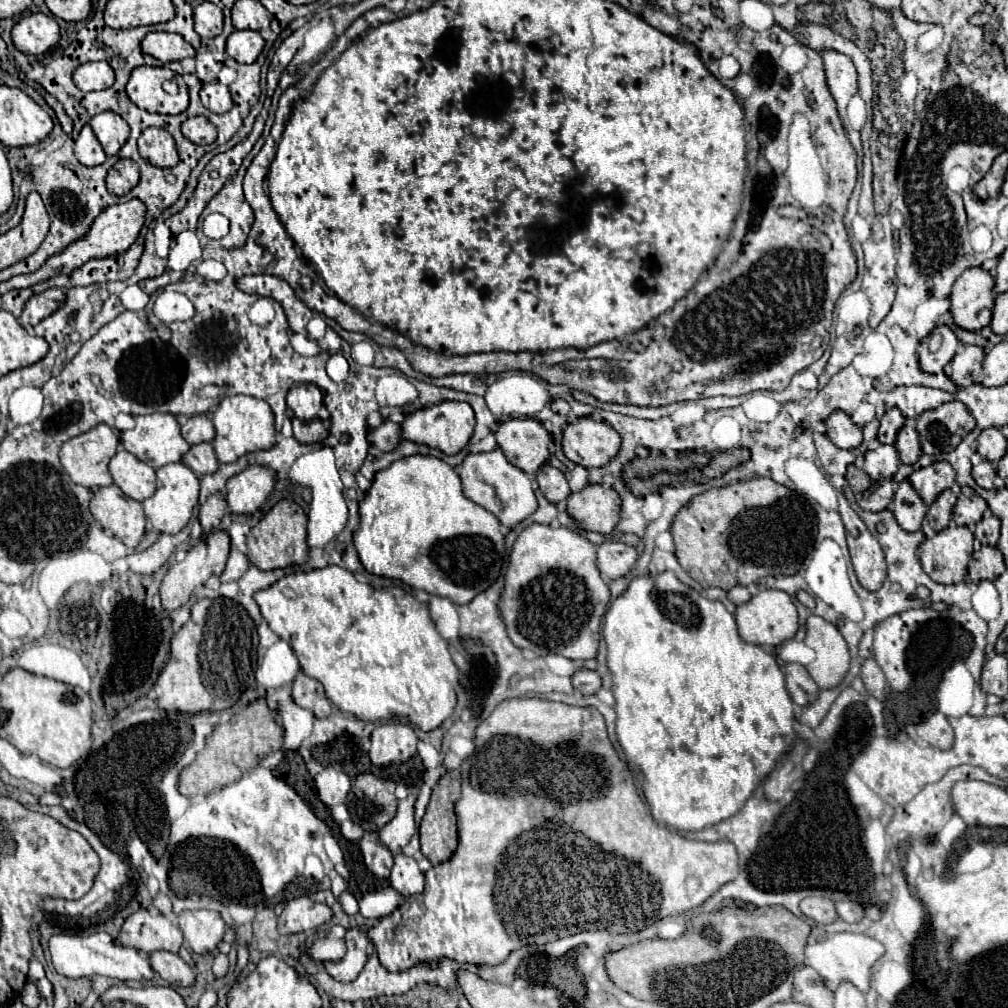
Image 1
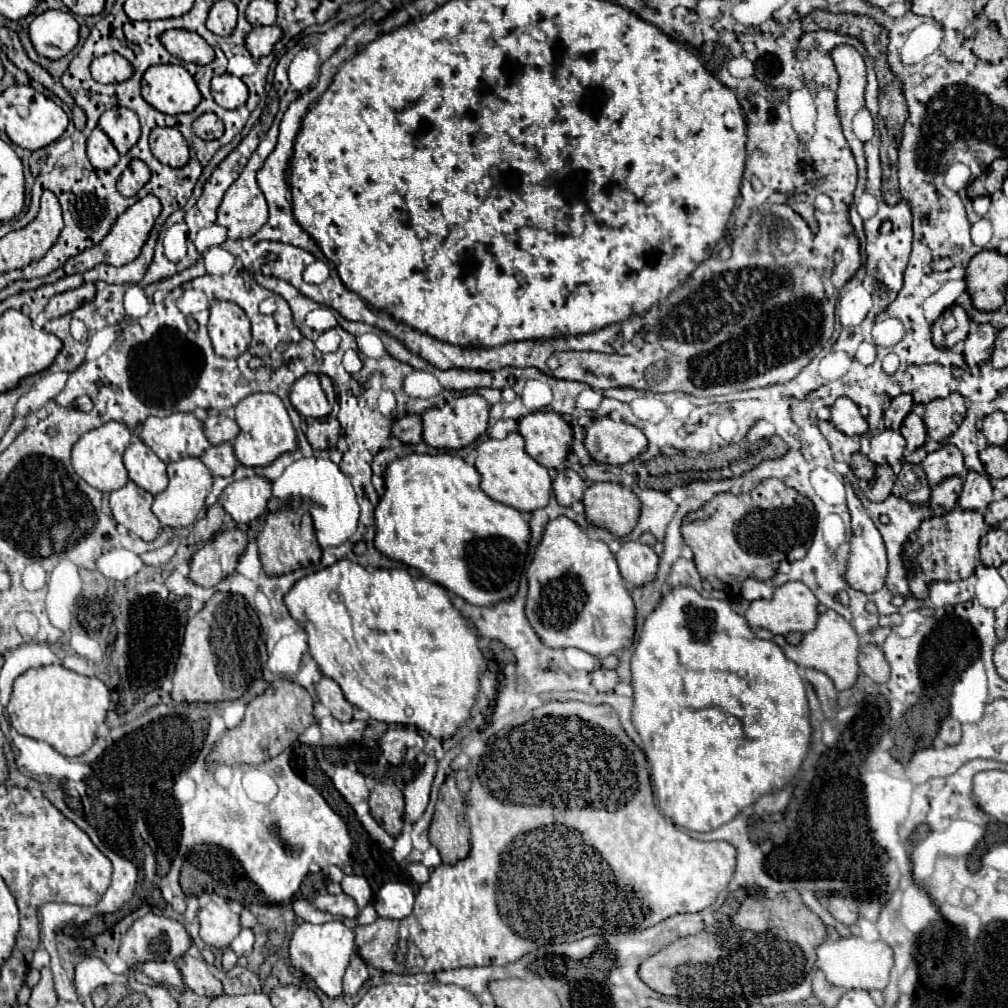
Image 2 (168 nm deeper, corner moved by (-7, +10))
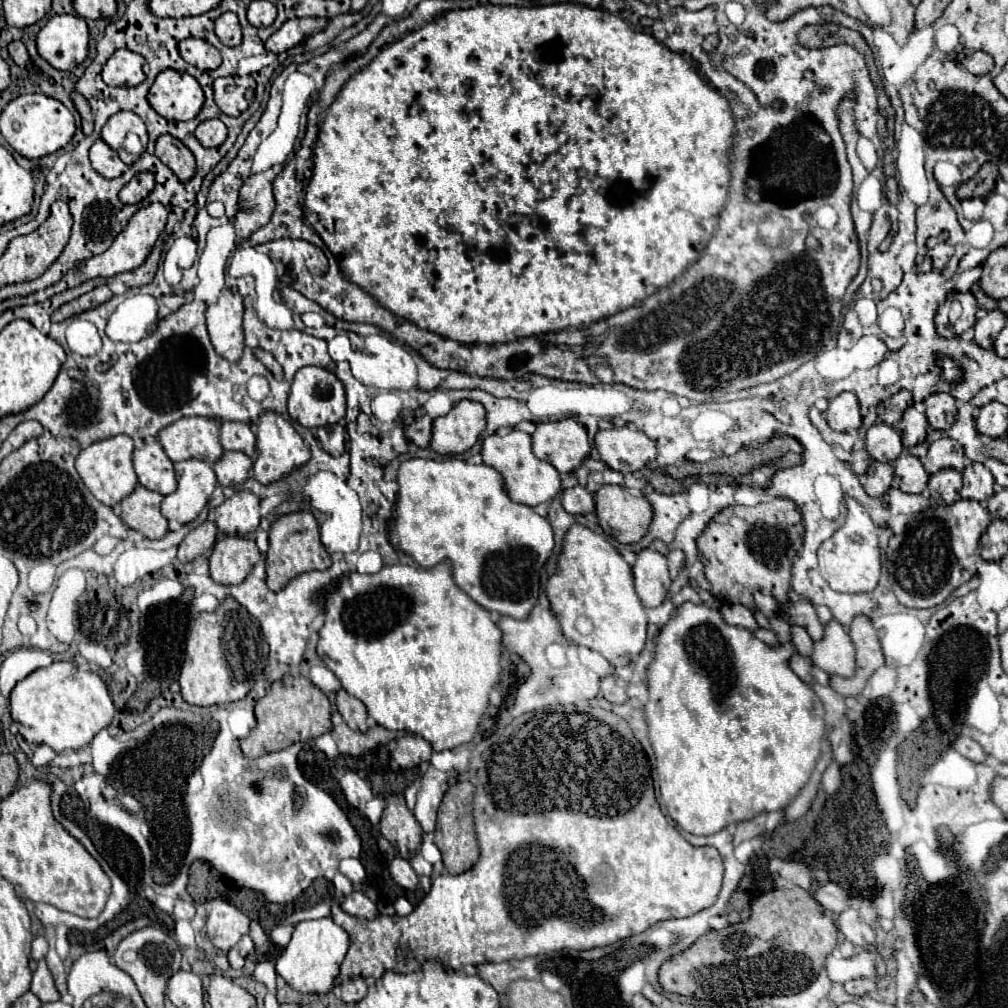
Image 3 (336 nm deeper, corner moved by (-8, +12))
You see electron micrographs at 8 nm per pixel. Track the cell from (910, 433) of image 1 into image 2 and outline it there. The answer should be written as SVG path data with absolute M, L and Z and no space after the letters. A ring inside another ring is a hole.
M910 412L904 418L902 426L900 426L900 434L906 438L906 448L912 452L912 450L916 450L916 448L920 448L924 444L924 440L926 440L926 426L924 426L920 416Z

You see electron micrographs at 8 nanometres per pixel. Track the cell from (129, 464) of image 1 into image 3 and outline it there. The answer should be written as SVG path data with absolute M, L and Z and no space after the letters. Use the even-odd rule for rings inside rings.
M146 437L143 448L133 450L133 466L141 486L155 490L163 496L175 490L177 480L173 462L167 458L167 454L163 452L161 444L155 437Z

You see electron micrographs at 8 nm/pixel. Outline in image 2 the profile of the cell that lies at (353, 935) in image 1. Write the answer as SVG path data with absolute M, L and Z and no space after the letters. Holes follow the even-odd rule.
M354 954L344 974L344 996L356 996L366 980L368 980L368 966L358 954Z

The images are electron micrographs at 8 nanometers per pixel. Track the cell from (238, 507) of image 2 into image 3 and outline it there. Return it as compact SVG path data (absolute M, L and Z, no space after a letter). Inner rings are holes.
M239 490L215 508L213 520L227 534L247 534L257 530L261 520L261 498L251 490Z

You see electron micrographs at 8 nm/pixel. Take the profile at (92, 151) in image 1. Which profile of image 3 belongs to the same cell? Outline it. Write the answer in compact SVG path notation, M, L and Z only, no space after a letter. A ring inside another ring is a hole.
M101 138L95 140L95 144L89 150L91 166L105 178L117 178L121 176L129 166L117 156L113 148L109 148Z

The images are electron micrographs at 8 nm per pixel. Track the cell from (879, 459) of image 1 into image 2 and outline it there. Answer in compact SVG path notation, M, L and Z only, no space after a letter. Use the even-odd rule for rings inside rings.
M882 430L882 432L874 434L870 442L872 442L872 448L868 452L868 458L874 464L894 466L896 462L902 460L902 454L904 454L904 448L906 448L906 440L902 438L900 432Z

